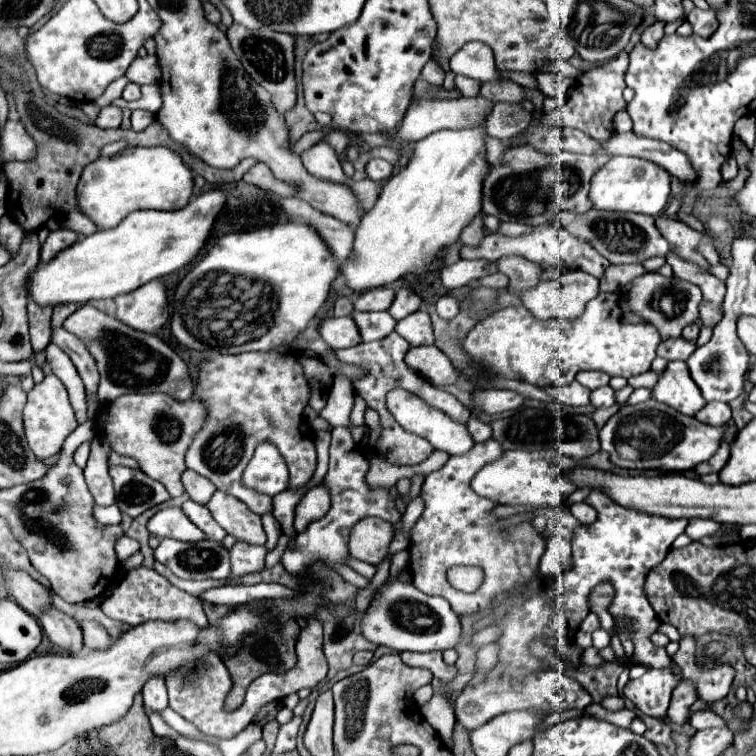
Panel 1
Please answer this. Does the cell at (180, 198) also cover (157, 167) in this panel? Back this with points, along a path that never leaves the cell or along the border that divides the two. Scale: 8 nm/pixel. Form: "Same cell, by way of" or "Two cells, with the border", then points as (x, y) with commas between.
Same cell, by way of (171, 182)

